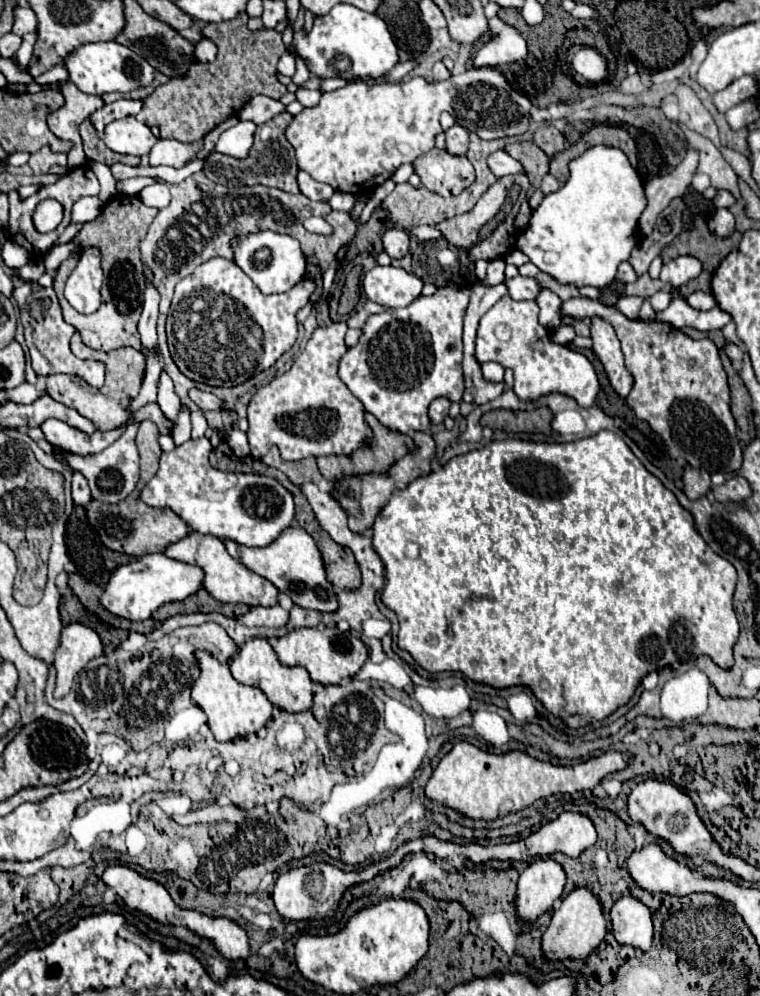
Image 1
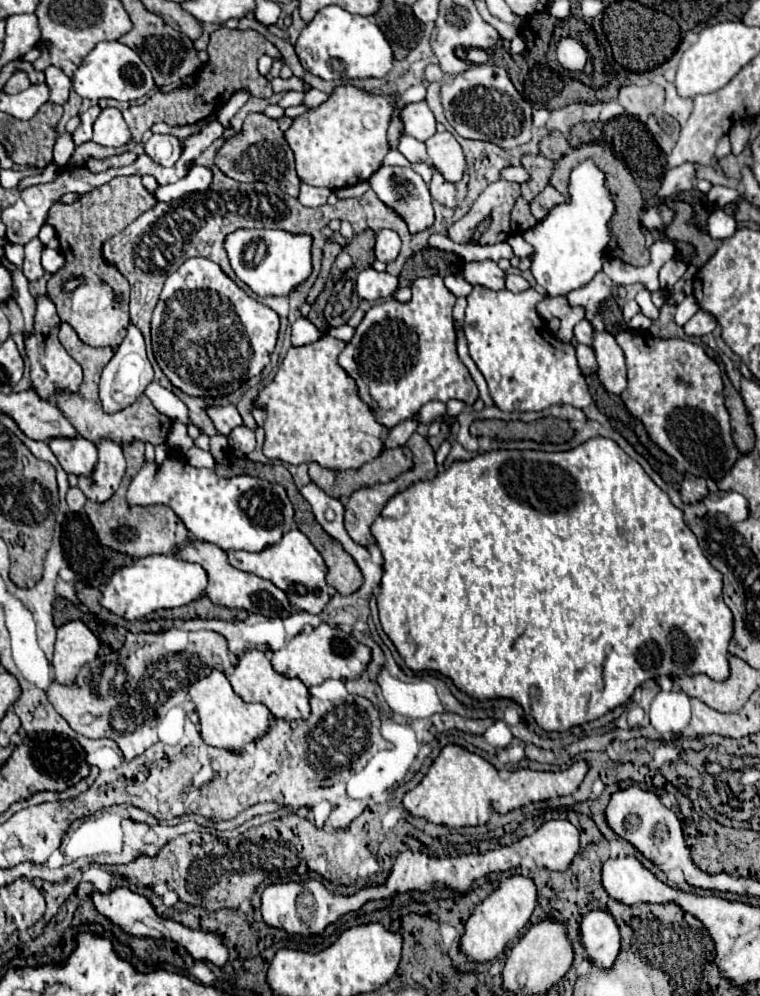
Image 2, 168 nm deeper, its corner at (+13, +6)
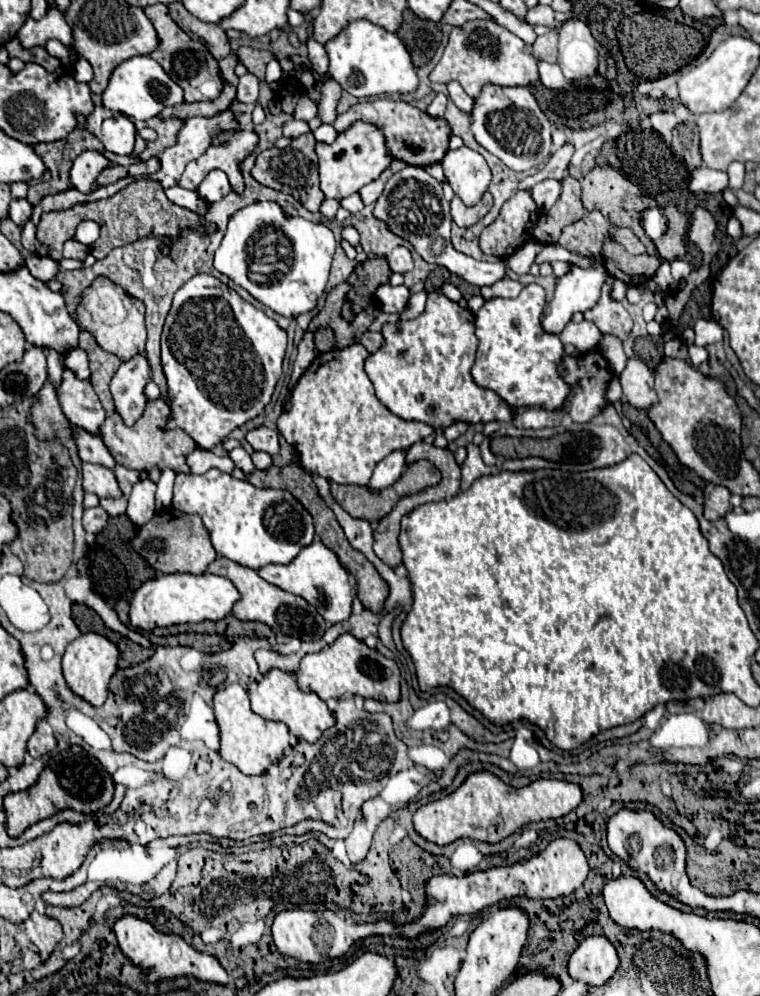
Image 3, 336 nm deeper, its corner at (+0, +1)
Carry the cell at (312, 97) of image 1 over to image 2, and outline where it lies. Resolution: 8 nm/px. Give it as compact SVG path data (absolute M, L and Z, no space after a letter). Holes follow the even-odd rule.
M312 88L312 90L306 94L306 98L304 98L304 106L306 106L306 108L314 108L314 106L318 106L318 104L324 104L326 100L328 100L328 94Z

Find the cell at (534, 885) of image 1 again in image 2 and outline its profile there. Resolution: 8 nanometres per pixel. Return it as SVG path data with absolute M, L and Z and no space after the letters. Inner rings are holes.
M512 876L502 882L500 888L496 888L484 902L476 906L472 916L466 920L464 934L460 938L460 952L476 964L494 960L500 956L506 946L518 936L518 932L526 926L532 912L536 908L536 888L534 882L526 876Z

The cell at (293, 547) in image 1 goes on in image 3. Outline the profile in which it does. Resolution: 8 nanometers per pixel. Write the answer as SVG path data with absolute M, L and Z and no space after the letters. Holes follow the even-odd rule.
M315 539L311 545L303 547L301 553L287 565L265 565L257 569L259 577L263 577L267 583L273 583L281 587L283 591L289 591L293 595L303 597L307 603L311 603L325 621L329 623L341 623L351 615L351 583L349 573L339 563L337 555L327 549L319 539Z

